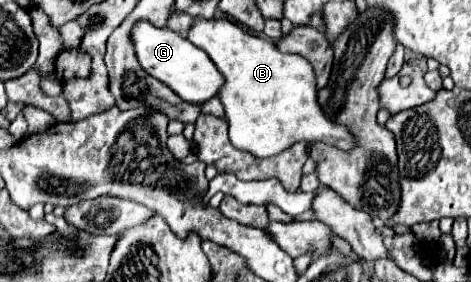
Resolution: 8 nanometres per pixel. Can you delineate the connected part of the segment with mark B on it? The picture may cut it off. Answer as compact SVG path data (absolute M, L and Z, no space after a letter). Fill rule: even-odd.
M194 18L188 40L202 48L224 76L218 100L230 122L230 142L234 148L250 152L256 158L274 156L294 142L324 142L350 150L354 138L348 128L330 122L316 102L316 80L308 60L296 54L284 54L270 38L260 38L238 24L220 18Z

